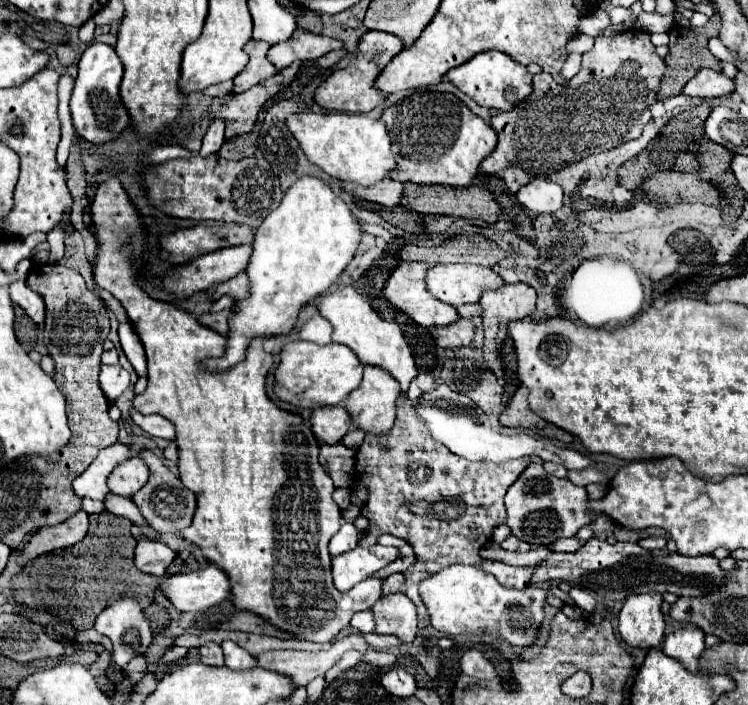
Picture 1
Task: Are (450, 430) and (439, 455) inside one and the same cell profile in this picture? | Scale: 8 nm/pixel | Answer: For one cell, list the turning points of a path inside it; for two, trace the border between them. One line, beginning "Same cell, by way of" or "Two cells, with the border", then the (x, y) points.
Two cells, with the border (417, 401), (415, 415), (423, 424), (429, 437), (432, 437), (432, 440), (443, 444), (450, 452), (468, 460), (496, 463)

